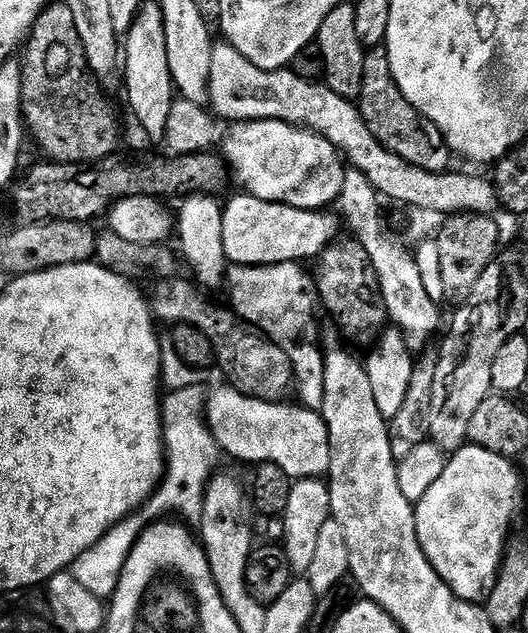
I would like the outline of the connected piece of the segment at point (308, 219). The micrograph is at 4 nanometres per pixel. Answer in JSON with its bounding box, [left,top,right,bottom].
[222,193,340,267]

